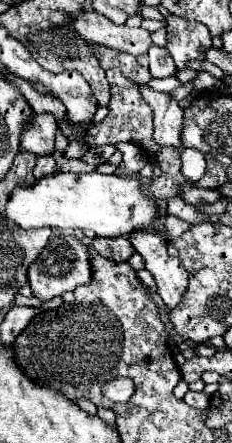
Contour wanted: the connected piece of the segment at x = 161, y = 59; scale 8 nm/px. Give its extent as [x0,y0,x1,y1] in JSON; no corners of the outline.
[148,45,176,77]

